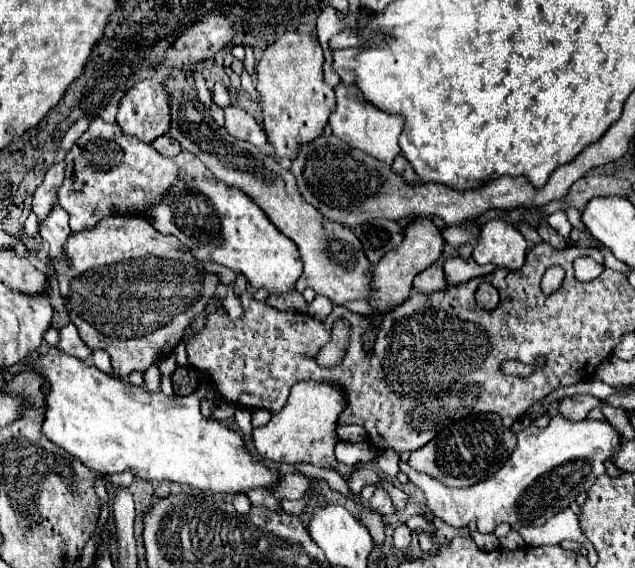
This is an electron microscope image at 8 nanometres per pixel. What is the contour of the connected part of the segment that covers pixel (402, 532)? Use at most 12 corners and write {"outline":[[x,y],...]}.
{"outline":[[406,525],[394,529],[394,547],[404,551],[410,545],[410,531]]}

